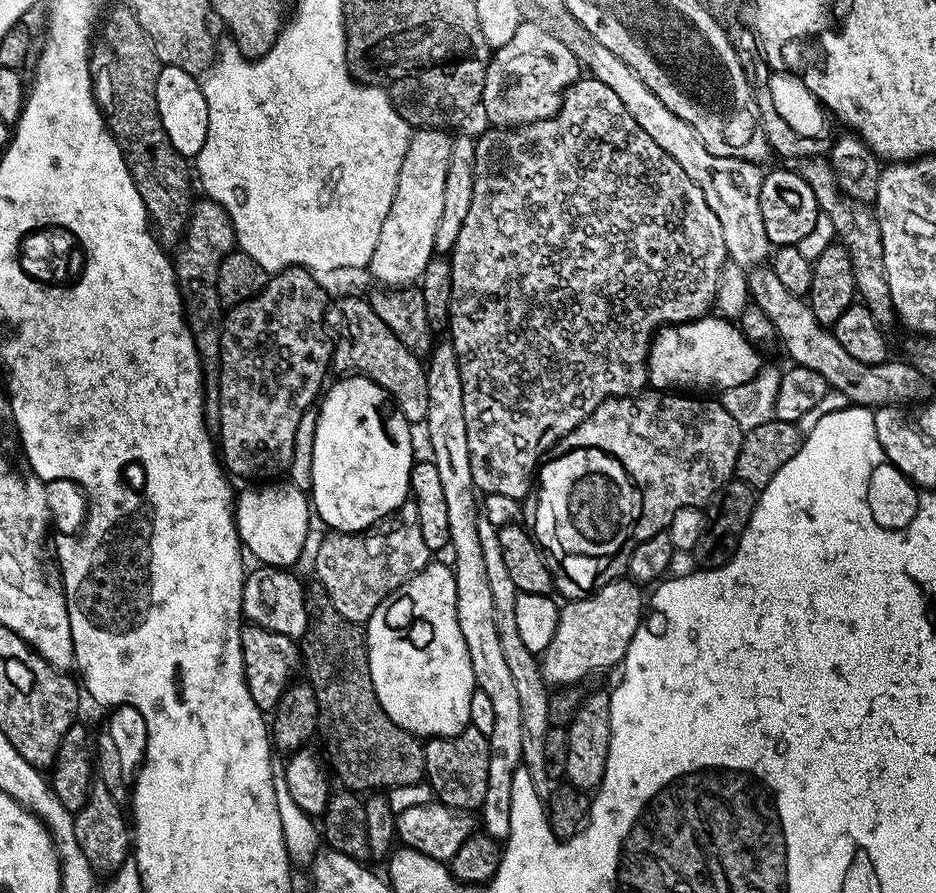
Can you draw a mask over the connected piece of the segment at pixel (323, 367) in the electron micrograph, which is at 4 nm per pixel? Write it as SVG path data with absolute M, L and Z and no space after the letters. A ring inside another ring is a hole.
M283 268L282 271L269 275L264 289L257 296L241 304L233 304L223 313L220 325L220 422L218 425L220 436L218 432L218 444L225 471L233 477L236 475L240 478L250 478L249 480L272 480L279 477L276 476L278 474L283 475L293 460L294 430L298 430L298 421L302 419L305 410L317 403L318 397L325 387L324 375L330 372L332 358L332 349L329 337L326 335L325 324L330 296L324 293L323 286L316 280L319 279L306 268Z

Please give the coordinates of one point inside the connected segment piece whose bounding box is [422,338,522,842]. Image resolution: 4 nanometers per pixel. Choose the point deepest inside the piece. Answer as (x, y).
(445, 420)

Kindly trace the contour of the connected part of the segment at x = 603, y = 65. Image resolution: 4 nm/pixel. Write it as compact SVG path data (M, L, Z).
M592 46L586 68L592 71L589 73L595 79L610 86L610 90L622 98L622 106L630 110L630 118L634 118L634 122L638 122L638 126L642 126L642 130L646 130L646 134L650 134L650 138L654 138L654 142L658 142L658 146L662 146L662 150L666 150L666 154L670 154L670 158L686 170L698 190L702 190L710 210L714 210L722 226L722 238L726 238L729 259L745 270L763 265L769 259L770 245L766 238L766 226L762 226L762 210L758 207L758 194L764 181L761 165L740 160L737 156L710 154L702 138L698 138L698 134L694 134L694 130L686 126L678 114L670 114L670 110L666 110L666 106L662 106L662 102L658 102L656 95L648 89L646 82L642 82L642 78L638 78L638 74L622 62L622 58L610 54L610 50Z

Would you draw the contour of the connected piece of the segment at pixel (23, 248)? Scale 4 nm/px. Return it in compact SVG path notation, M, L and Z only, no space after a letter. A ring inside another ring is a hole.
M48 220L48 224L32 224L32 228L21 230L20 236L16 236L16 253L12 260L16 260L16 268L20 268L20 276L24 276L24 280L32 280L32 284L40 284L40 288L72 292L72 288L80 288L88 276L86 269L88 264L92 264L92 251L76 228Z

